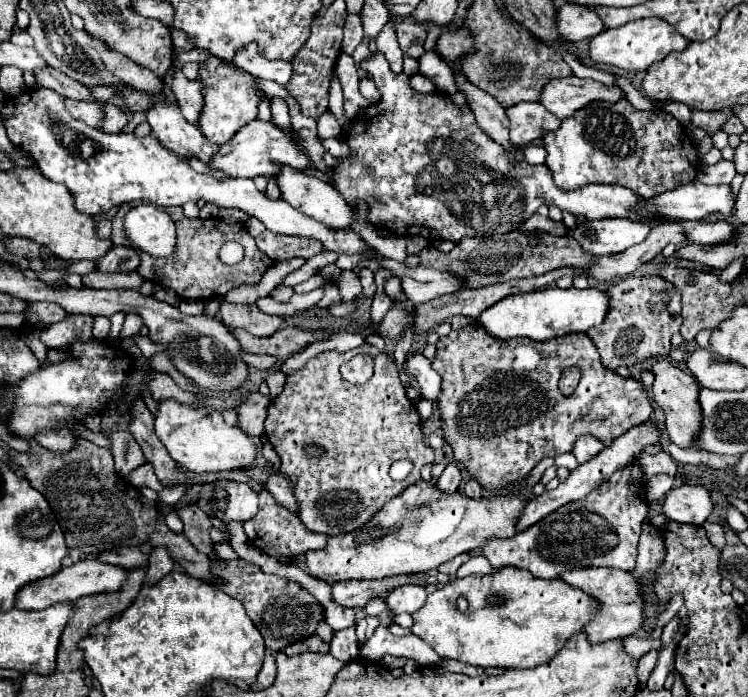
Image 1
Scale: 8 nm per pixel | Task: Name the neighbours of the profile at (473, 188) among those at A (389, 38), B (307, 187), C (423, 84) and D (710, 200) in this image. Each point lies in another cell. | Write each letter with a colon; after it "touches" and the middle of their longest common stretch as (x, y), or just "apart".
A: touches (388, 63)
B: touches (343, 197)
C: touches (417, 90)
D: touches (653, 212)

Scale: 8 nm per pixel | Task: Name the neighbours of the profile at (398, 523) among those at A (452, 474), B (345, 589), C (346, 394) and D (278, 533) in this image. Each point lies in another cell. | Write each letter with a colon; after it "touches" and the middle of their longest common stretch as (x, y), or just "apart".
A: touches (445, 490)
B: touches (368, 580)
C: touches (376, 511)
D: touches (319, 548)

